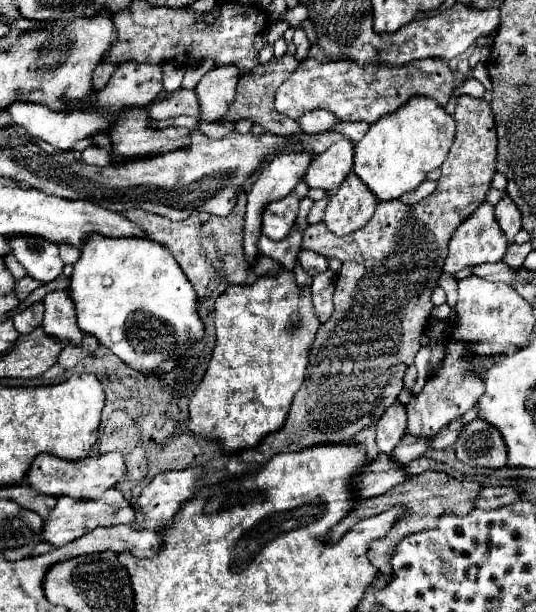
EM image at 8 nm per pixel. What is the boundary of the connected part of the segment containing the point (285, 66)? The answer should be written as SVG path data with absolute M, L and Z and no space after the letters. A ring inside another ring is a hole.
M283 56L283 58L273 58L267 64L257 64L251 72L247 72L245 76L241 76L239 84L237 84L237 98L233 100L227 116L223 120L241 120L241 118L249 118L255 124L261 124L267 132L271 134L279 134L279 136L291 136L295 132L299 132L299 124L291 118L287 118L275 110L275 92L277 88L295 72L295 68L299 66L299 60L293 56Z

